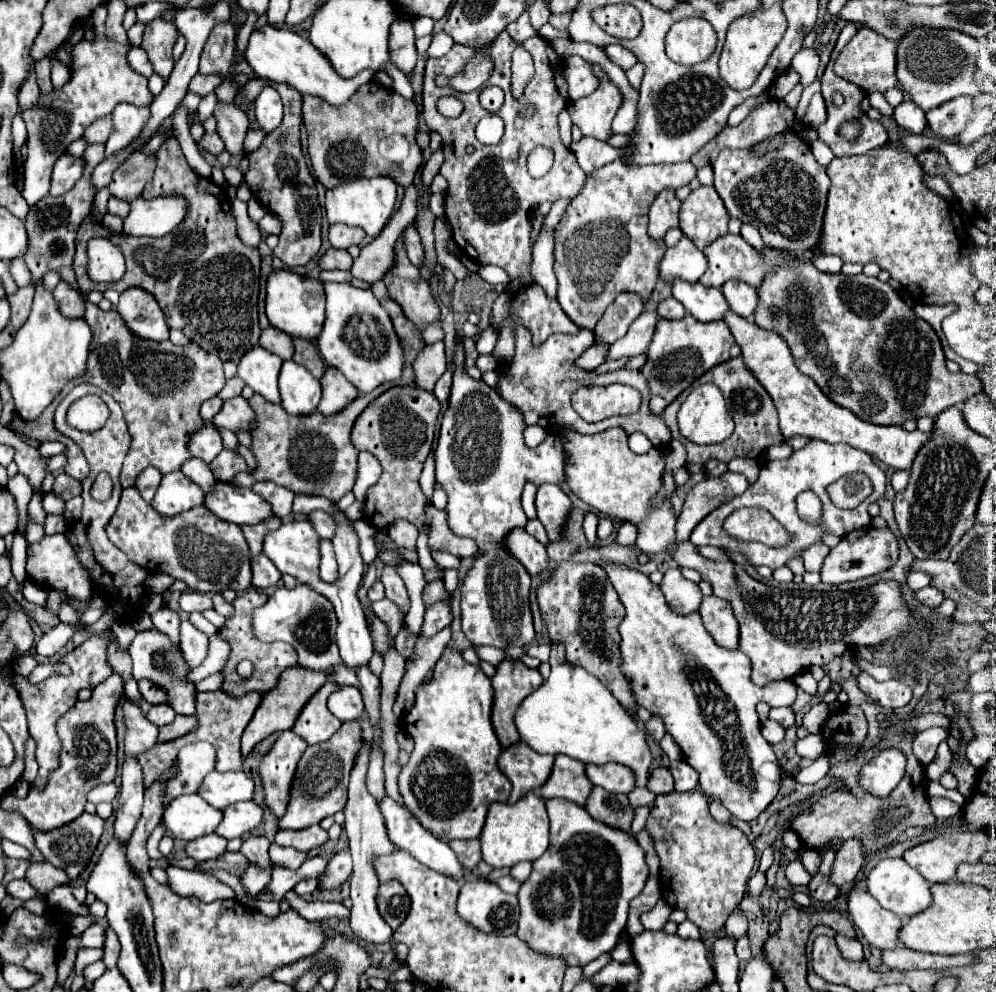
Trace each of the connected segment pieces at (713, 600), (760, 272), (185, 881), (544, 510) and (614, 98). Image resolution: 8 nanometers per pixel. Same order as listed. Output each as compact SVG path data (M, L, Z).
M716 595L704 597L700 617L704 621L706 631L714 637L718 645L726 649L738 647L738 621L730 609L730 603L726 603Z
M726 233L720 239L716 239L712 245L708 245L704 249L704 255L708 259L708 269L700 277L700 283L702 285L710 285L710 287L722 287L732 277L736 277L740 281L746 281L746 283L750 283L754 287L760 287L762 281L764 281L764 277L766 277L766 273L772 271L774 265L782 265L788 259L796 259L796 257L792 257L788 253L774 251L774 249L768 249L768 247L764 249L764 255L760 255L754 247L750 247L742 239L742 235L732 235L732 233Z
M168 867L168 885L178 895L198 895L200 901L234 899L234 891L218 881L214 875L188 871L180 867Z
M540 485L536 493L536 509L550 541L560 541L564 525L572 511L570 497L558 485Z
M594 65L594 73L600 79L598 89L588 97L570 101L568 111L584 137L608 141L612 137L612 119L622 105L622 93L598 65Z

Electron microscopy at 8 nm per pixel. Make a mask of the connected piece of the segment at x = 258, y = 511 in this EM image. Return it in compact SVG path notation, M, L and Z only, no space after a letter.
M222 481L216 483L204 505L220 519L236 525L258 525L274 515L270 503L266 503L252 489L238 489Z

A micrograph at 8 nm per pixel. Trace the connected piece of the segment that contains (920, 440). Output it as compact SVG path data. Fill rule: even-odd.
M732 311L726 313L724 321L730 325L732 335L742 349L742 357L744 357L748 369L756 375L756 379L762 383L762 387L774 399L774 405L780 415L780 433L782 433L784 441L788 441L790 437L796 437L796 435L806 435L806 437L822 439L828 443L848 443L856 449L876 455L880 461L884 461L886 465L890 465L894 469L908 469L912 465L918 449L932 437L932 433L904 431L898 425L888 425L888 427L872 425L868 421L854 417L852 411L838 407L834 401L830 401L820 391L820 387L814 383L814 379L810 379L798 371L788 343L778 333L760 329L754 321L746 321L744 317L734 315Z

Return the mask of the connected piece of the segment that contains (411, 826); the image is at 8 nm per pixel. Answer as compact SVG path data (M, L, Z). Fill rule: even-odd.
M386 797L382 803L380 803L380 811L386 819L386 829L388 829L388 837L392 839L392 843L398 847L398 849L404 849L404 851L410 851L420 863L424 863L426 867L446 875L446 877L452 877L456 881L462 881L464 879L464 867L460 865L460 861L456 859L454 851L438 837L434 837L428 829L424 829L410 813L408 809L404 811L404 807L400 807L398 803L394 803L390 797Z

